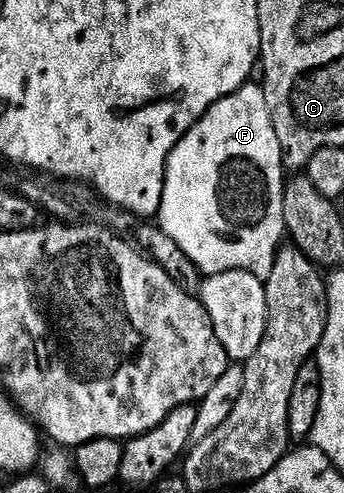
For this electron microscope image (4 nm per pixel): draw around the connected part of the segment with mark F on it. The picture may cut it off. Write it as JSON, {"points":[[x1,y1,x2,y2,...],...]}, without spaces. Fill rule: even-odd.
{"points":[[246,84,208,110,179,140,165,165,163,200,159,211,161,231,196,264,202,275,242,270,262,280,271,276,277,251,287,238,283,220,283,192,287,181,285,161,271,124,265,90]]}

